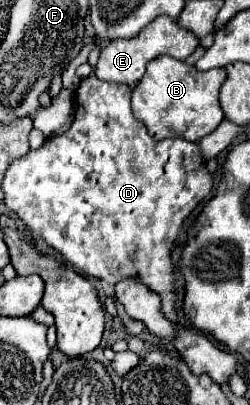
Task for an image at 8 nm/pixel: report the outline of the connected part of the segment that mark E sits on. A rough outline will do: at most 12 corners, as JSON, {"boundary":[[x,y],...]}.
{"boundary":[[157,17],[103,47],[95,75],[133,87],[159,55],[185,61],[195,33]]}

